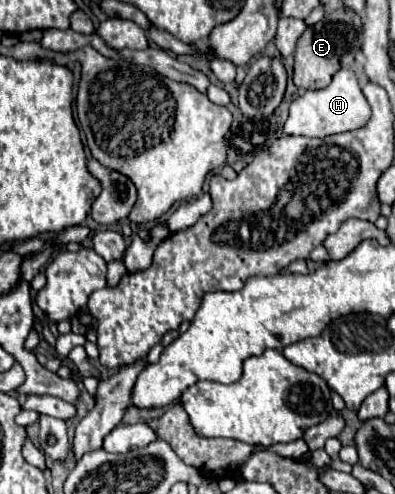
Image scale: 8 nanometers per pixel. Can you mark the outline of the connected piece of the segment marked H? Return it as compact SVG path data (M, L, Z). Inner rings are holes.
M340 68L332 82L320 90L306 90L290 104L290 116L284 124L284 134L326 138L332 134L342 134L348 130L362 128L370 120L370 104L366 102L358 78L350 68Z

